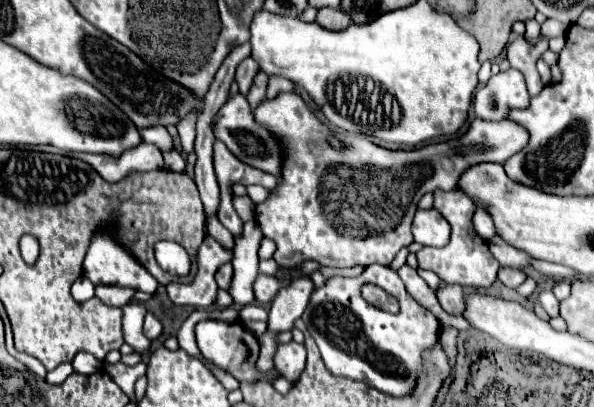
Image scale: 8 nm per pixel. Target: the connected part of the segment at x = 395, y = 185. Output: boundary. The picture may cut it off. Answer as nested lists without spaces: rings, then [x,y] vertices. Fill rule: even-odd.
[[[278,93],[276,99],[264,99],[254,109],[256,121],[270,127],[286,147],[282,183],[272,191],[270,199],[256,207],[256,221],[262,227],[264,237],[270,237],[276,243],[274,259],[284,267],[300,265],[308,259],[320,261],[326,267],[354,267],[354,265],[390,265],[396,253],[412,243],[412,219],[416,213],[416,205],[422,195],[434,191],[436,187],[448,191],[458,185],[460,175],[476,163],[494,161],[504,163],[508,157],[518,153],[528,143],[528,133],[520,125],[504,119],[504,121],[486,121],[474,119],[464,137],[452,139],[446,143],[434,143],[420,149],[386,149],[370,141],[364,133],[346,133],[328,129],[314,111],[304,103],[298,93]],[[336,133],[344,143],[344,151],[336,151],[326,143],[326,135]],[[310,145],[322,147],[320,153],[314,153]]]

